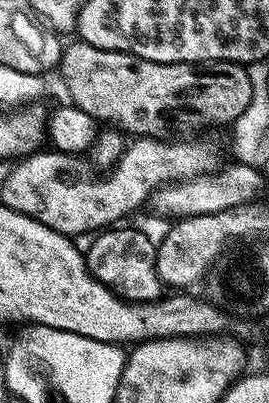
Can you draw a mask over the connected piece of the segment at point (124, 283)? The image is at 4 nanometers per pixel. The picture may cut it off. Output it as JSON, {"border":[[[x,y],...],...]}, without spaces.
{"border":[[[113,227],[95,234],[91,251],[85,255],[86,263],[94,278],[127,302],[154,302],[164,291],[158,275],[157,244],[144,232],[125,227]]]}

